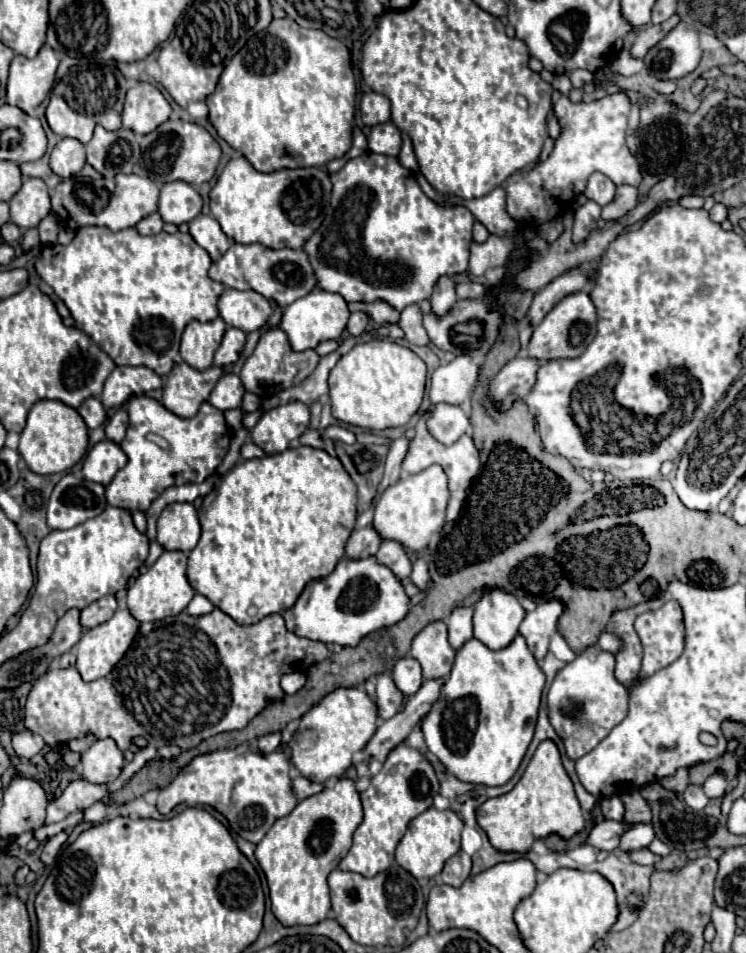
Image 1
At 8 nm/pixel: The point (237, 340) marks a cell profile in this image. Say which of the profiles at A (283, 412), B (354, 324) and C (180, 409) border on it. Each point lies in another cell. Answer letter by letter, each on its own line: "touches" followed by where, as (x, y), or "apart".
A: apart
B: apart
C: touches (225, 365)

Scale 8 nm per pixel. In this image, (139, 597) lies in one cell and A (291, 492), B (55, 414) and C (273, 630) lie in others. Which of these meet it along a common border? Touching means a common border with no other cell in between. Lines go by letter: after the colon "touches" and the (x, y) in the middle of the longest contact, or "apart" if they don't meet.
A: touches (186, 575)
B: apart
C: touches (162, 618)

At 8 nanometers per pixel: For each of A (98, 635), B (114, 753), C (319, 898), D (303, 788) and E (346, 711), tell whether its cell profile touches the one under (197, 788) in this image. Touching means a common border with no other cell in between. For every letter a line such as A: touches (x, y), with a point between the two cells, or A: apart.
A: apart
B: apart
C: touches (276, 820)
D: touches (293, 790)
E: touches (289, 759)

